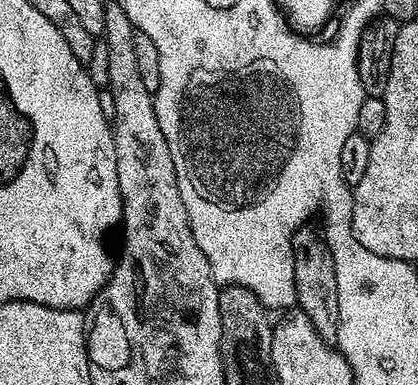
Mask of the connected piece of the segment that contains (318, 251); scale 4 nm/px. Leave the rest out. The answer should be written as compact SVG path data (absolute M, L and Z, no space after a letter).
M313 225L300 227L294 234L292 248L294 249L294 302L297 309L308 320L312 320L312 328L326 342L338 341L340 328L340 308L342 298L336 288L336 260L332 260L329 241L313 230Z

